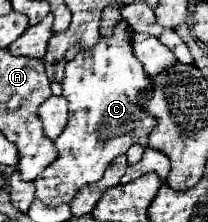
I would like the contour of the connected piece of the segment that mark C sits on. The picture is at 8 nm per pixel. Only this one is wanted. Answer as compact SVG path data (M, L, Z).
M121 19L115 25L111 37L103 37L103 41L99 41L95 47L79 51L75 55L75 59L65 65L65 77L61 81L61 87L63 87L63 97L69 101L69 121L67 121L63 133L55 141L59 157L33 181L35 197L39 201L43 201L45 205L69 203L83 185L97 183L103 177L107 165L115 157L127 153L127 149L131 145L139 143L143 147L149 147L147 139L149 139L149 133L153 131L153 127L157 125L157 121L151 113L147 113L141 107L139 97L145 95L149 99L153 93L153 83L151 83L151 77L145 73L143 65L137 61L137 57L133 53L131 39L133 39L133 29L129 27L129 23L125 19Z

